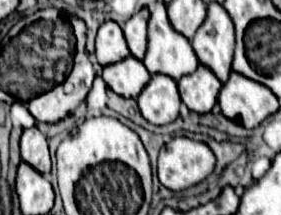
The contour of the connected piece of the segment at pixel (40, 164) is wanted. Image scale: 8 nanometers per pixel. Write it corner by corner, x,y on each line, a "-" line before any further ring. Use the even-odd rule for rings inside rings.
30,127
24,129
22,137
20,137
20,151
22,151
22,159
32,165
36,171
40,171
42,175
50,173
50,153
48,153
48,141
46,137
40,133
38,127

